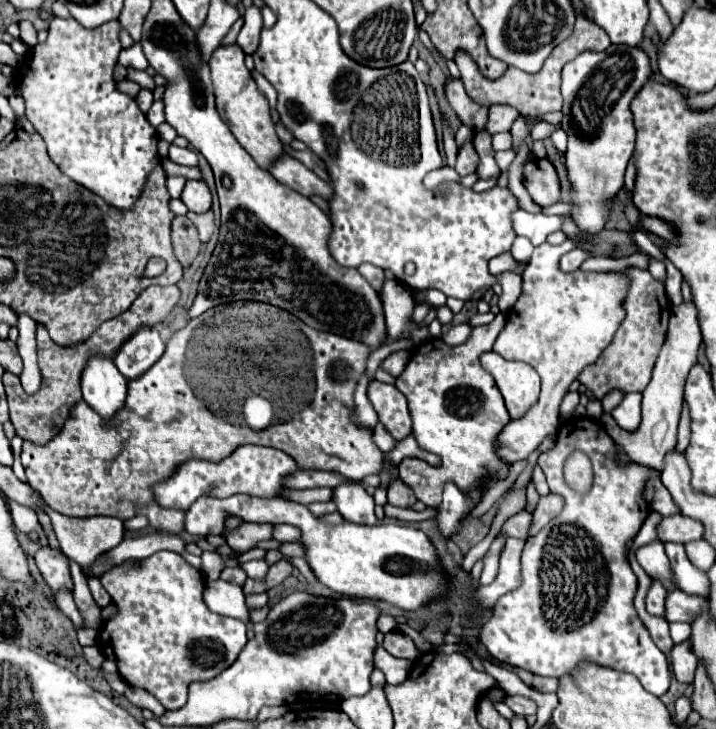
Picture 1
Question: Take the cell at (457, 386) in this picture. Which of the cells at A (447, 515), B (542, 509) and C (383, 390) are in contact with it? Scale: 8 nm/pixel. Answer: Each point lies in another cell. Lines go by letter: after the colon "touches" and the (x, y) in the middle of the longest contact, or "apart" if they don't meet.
A: touches (457, 488)
B: apart
C: touches (407, 405)

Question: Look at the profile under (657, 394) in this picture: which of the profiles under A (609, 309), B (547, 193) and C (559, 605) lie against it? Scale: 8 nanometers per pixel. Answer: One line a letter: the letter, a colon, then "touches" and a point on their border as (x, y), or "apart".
A: apart
B: apart
C: touches (607, 432)

